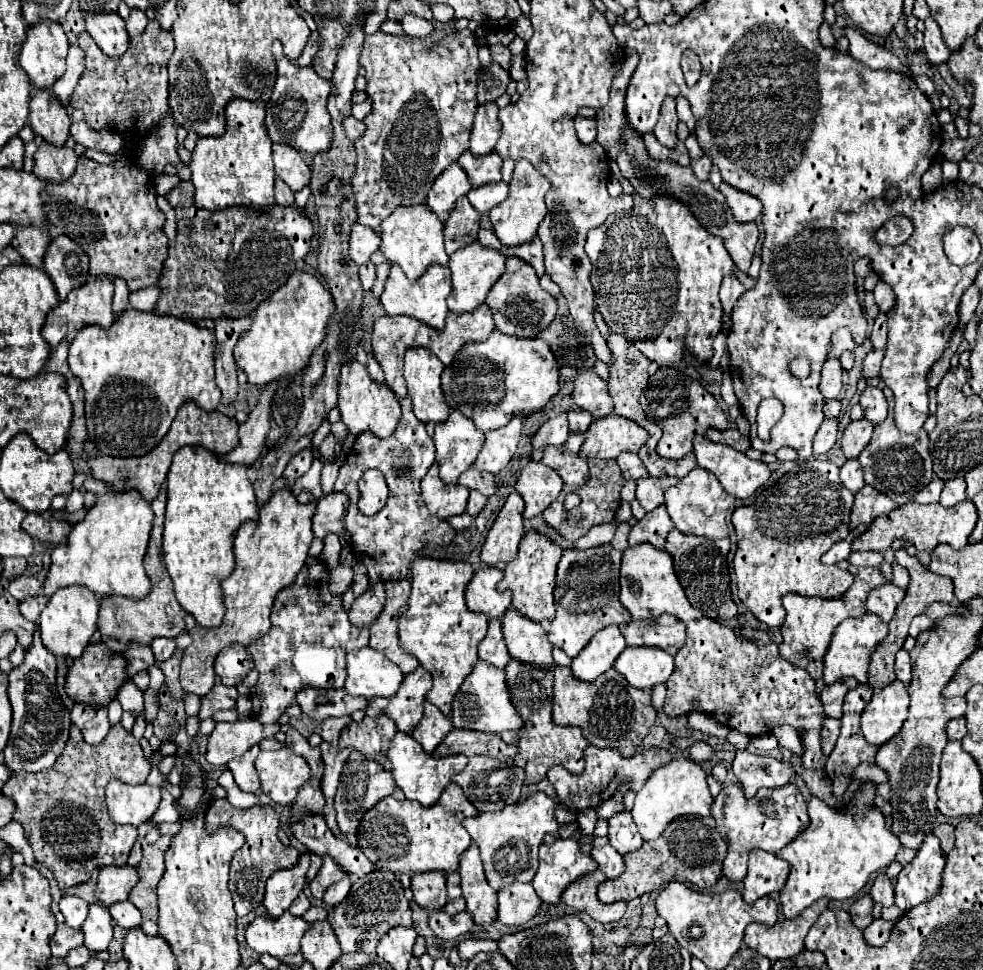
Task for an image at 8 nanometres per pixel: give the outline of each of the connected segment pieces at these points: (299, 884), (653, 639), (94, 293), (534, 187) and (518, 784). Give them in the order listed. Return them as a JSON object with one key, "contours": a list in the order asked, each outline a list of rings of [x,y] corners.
{"contours":[[[[310,852],[302,854],[294,870],[280,870],[274,872],[266,882],[266,896],[264,896],[264,908],[270,918],[282,916],[292,900],[302,892],[306,884],[306,870],[310,866]]],[[[662,614],[660,618],[656,618],[654,626],[644,626],[642,622],[630,622],[620,630],[628,646],[656,646],[672,656],[684,646],[686,636],[686,626],[670,614]]],[[[94,278],[88,284],[84,284],[78,290],[72,290],[68,294],[68,298],[64,302],[60,302],[46,318],[46,324],[42,328],[42,336],[44,340],[50,344],[52,352],[54,348],[70,338],[70,332],[80,330],[84,326],[100,326],[100,328],[110,328],[114,322],[114,312],[112,312],[112,296],[114,296],[114,286],[112,286],[112,278]]],[[[518,160],[514,168],[514,178],[510,182],[510,196],[506,202],[498,204],[490,210],[492,230],[502,242],[502,246],[518,246],[524,242],[530,242],[530,238],[536,236],[540,222],[546,216],[546,204],[544,196],[550,190],[550,182],[526,160]]],[[[474,756],[470,758],[468,766],[452,778],[454,784],[458,784],[466,798],[480,810],[480,812],[498,812],[504,810],[510,804],[516,804],[522,794],[522,782],[524,782],[524,772],[518,768],[512,760],[500,762],[496,758],[488,756]]]]}

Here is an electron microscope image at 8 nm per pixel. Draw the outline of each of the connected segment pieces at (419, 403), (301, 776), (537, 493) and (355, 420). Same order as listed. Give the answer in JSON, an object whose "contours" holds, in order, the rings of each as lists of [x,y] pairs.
{"contours":[[[[406,350],[404,378],[408,384],[408,396],[412,398],[414,416],[418,416],[418,420],[424,424],[446,422],[450,414],[444,392],[440,388],[442,370],[442,362],[438,362],[430,350]]],[[[290,748],[260,752],[256,770],[262,782],[262,792],[268,794],[274,804],[282,806],[290,806],[300,786],[310,778],[308,762]]],[[[530,460],[516,482],[516,490],[526,502],[524,518],[530,520],[542,514],[558,498],[562,488],[564,482],[554,470],[550,470],[542,462]]],[[[346,362],[340,368],[338,378],[338,410],[342,416],[342,422],[346,424],[348,432],[352,436],[360,436],[362,432],[372,432],[378,438],[390,438],[396,430],[396,424],[400,420],[400,404],[392,390],[386,386],[376,386],[366,372],[366,366],[360,362]]]]}

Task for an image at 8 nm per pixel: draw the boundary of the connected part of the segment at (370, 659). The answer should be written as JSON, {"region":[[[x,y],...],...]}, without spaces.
{"region":[[[370,646],[352,650],[346,656],[348,678],[346,692],[354,696],[394,696],[402,684],[404,674],[384,654],[374,652]]]}

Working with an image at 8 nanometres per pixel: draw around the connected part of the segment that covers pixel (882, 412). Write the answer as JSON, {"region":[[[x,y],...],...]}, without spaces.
{"region":[[[866,388],[866,390],[862,392],[860,406],[862,406],[862,410],[864,410],[864,418],[866,418],[868,422],[872,422],[874,426],[886,420],[888,406],[886,406],[886,398],[884,398],[884,394],[882,394],[880,388]]]}

